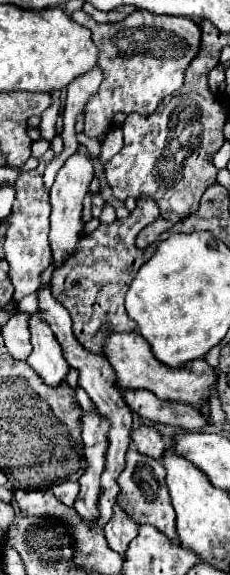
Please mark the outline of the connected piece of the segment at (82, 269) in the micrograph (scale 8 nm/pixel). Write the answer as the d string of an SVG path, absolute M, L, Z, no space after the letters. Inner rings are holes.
M148 196L138 198L136 208L130 212L128 218L114 220L112 224L100 224L92 234L82 232L80 246L76 246L76 254L72 254L72 258L68 258L68 262L64 262L64 266L60 266L60 270L54 270L54 276L52 276L54 292L56 292L58 300L64 304L64 308L70 312L74 336L84 346L84 350L102 354L110 332L134 332L136 330L136 324L132 322L132 318L128 318L128 314L124 310L124 294L126 294L130 282L134 280L136 272L140 270L140 266L154 254L156 244L140 250L140 248L136 248L134 240L142 228L146 228L148 224L152 224L158 218L158 214L160 214L160 210L152 198L148 198Z

